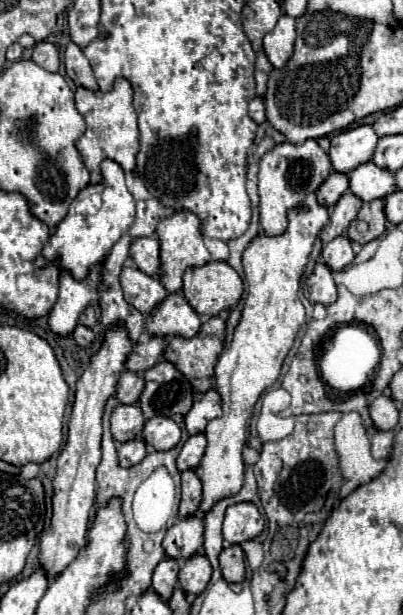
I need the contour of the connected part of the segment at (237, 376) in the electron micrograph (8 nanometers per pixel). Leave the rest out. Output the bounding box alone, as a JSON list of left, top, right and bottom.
[195,194,329,514]

